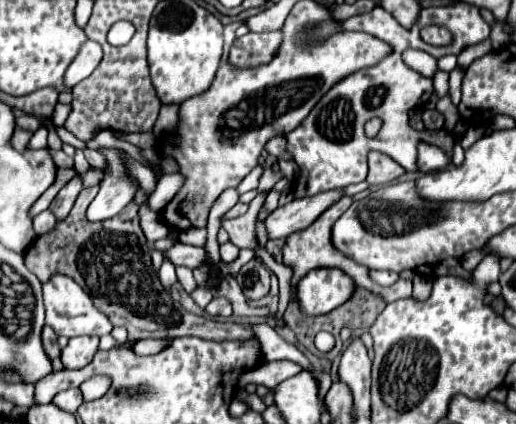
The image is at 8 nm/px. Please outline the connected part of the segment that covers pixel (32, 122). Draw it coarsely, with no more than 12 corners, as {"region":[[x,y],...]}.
{"region":[[23,114],[16,119],[16,126],[35,132],[41,126],[35,116]]}

